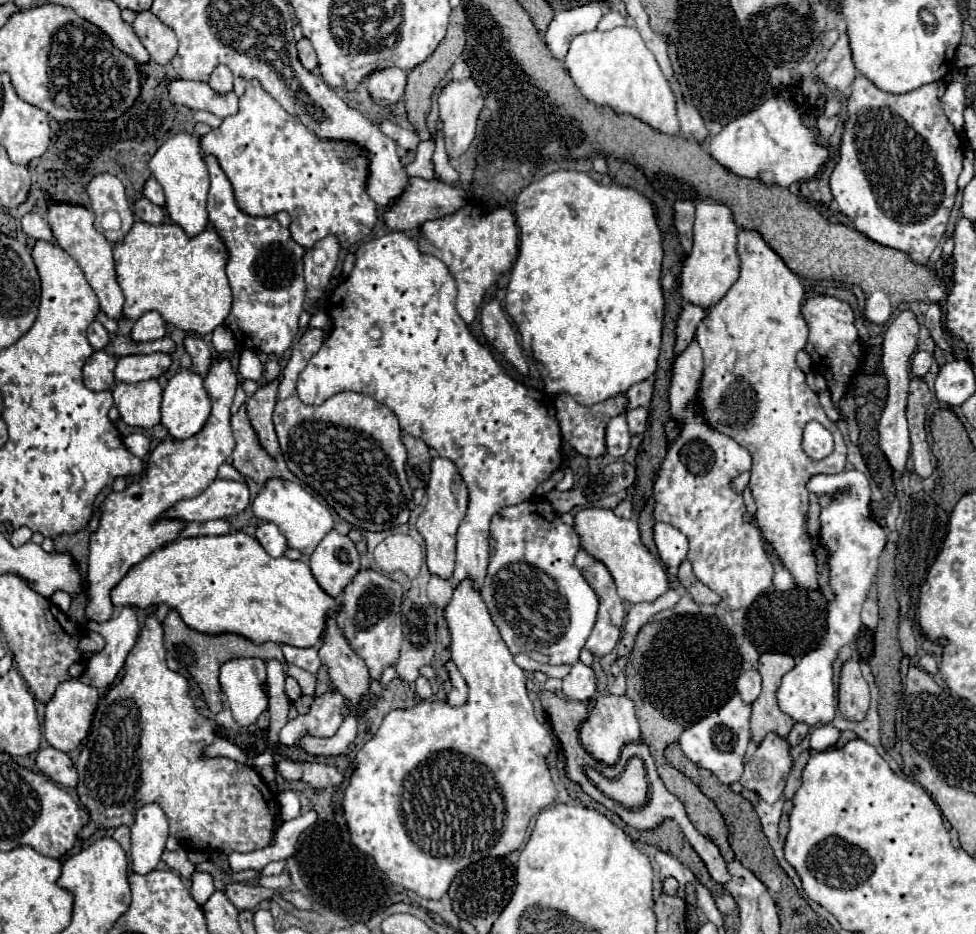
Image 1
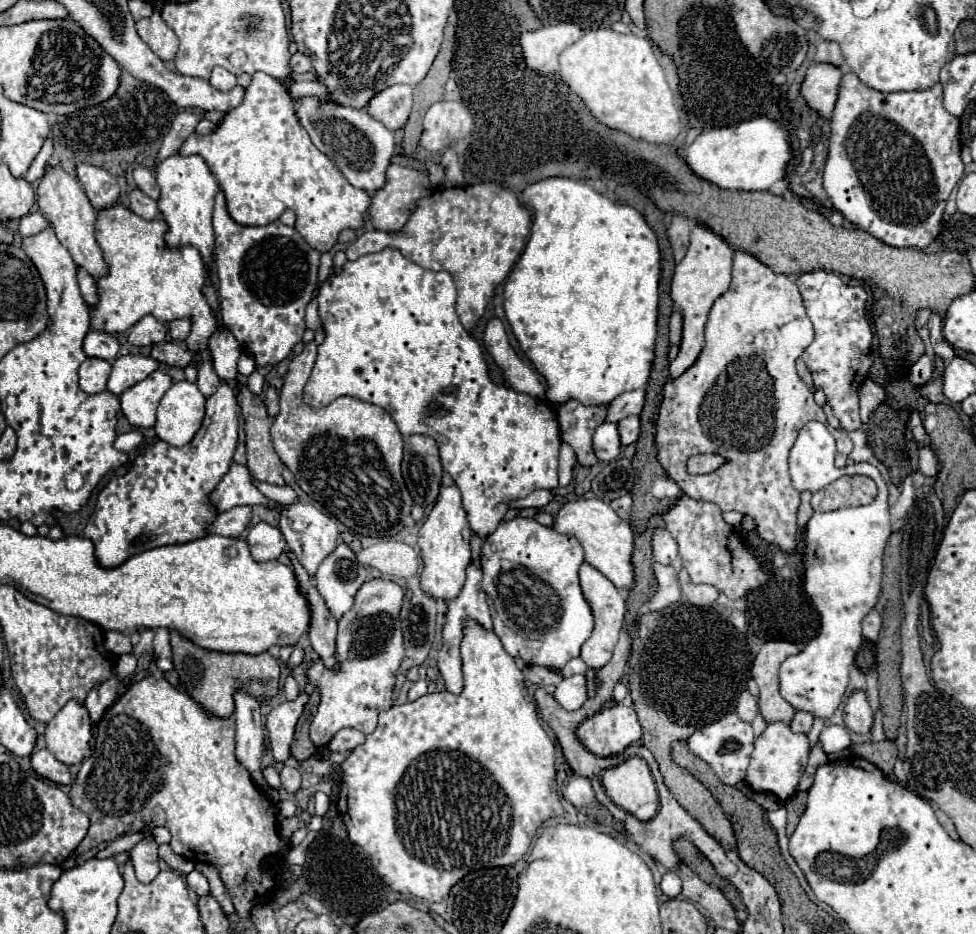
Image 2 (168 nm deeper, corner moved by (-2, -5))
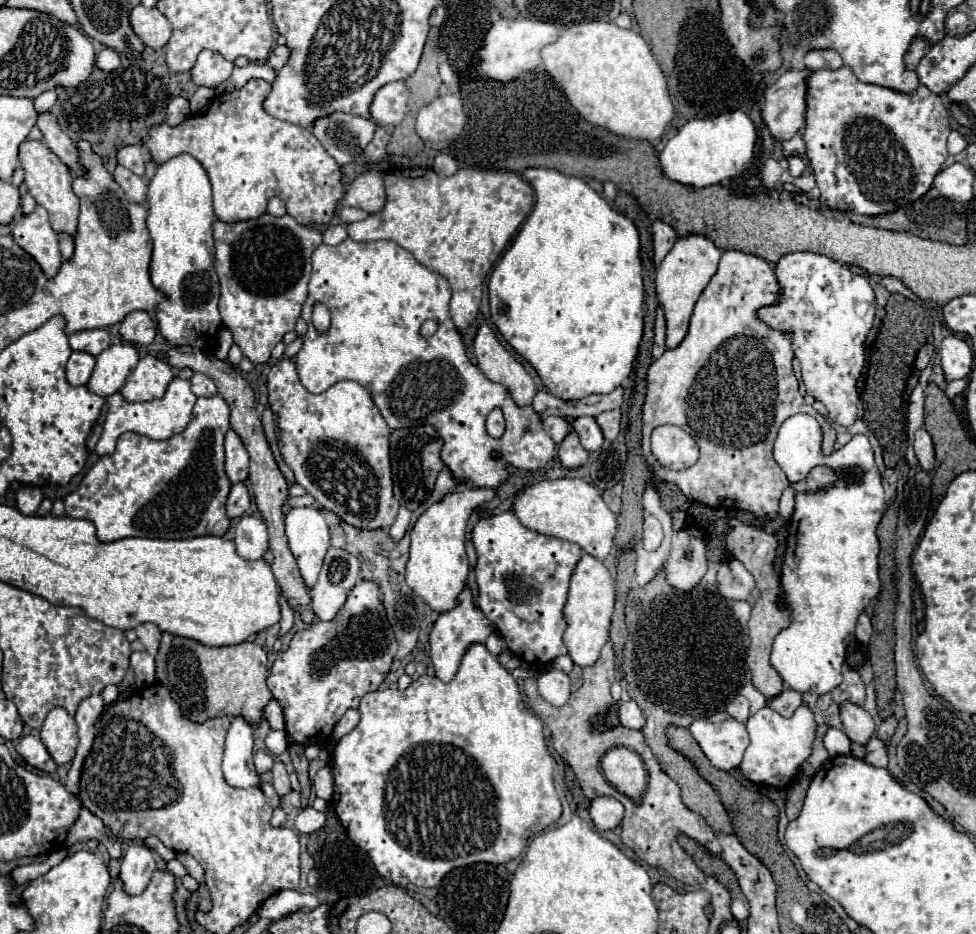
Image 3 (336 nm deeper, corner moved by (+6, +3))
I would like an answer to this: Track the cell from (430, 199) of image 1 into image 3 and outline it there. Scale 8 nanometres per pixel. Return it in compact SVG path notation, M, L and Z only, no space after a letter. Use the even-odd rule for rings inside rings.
M368 170L364 174L360 174L346 190L344 198L340 200L338 208L342 206L354 206L354 208L362 208L368 214L380 212L384 208L386 202L386 194L384 194L384 174L382 170Z

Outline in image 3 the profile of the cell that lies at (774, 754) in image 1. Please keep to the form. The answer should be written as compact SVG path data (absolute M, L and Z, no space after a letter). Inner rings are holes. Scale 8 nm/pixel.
M802 704L790 718L784 718L770 706L764 706L748 718L746 730L750 734L750 744L740 764L742 774L754 784L788 788L790 782L796 778L800 764L812 754L812 742L816 738L816 722L812 710Z

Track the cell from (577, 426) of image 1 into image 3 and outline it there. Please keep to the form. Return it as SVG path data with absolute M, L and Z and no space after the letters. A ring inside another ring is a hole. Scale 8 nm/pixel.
M572 432L566 440L558 446L558 460L564 468L580 468L588 460L588 452L582 448L578 436Z

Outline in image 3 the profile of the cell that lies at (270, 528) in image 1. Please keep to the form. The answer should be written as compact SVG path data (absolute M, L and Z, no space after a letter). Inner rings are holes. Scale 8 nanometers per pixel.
M242 516L236 526L238 528L234 528L234 544L238 542L238 556L242 556L244 560L260 560L268 550L268 532L264 520L254 516Z

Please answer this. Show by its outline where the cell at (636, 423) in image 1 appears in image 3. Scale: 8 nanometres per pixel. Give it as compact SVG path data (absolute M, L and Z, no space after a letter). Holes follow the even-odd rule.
M610 410L610 412L602 412L596 416L596 422L604 434L606 440L614 440L620 432L620 418L622 418L622 412L620 410Z

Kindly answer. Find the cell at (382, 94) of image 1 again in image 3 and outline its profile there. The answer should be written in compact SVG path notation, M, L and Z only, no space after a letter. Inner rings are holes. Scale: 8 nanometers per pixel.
M390 82L376 92L370 114L380 126L396 126L406 116L406 102L408 90L404 82Z

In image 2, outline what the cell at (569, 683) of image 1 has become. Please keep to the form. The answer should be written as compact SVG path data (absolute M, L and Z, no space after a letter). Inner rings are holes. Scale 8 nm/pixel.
M576 674L570 678L564 678L554 692L554 698L558 704L562 704L566 710L578 710L586 698L588 698L588 686L586 686L586 676Z

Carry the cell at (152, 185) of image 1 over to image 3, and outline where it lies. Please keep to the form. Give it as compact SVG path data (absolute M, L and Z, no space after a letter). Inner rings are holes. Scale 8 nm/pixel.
M128 144L128 146L118 148L118 152L116 152L116 160L118 160L118 164L126 166L126 168L128 168L128 170L132 170L134 174L144 176L144 162L146 162L146 154L144 154L142 146Z

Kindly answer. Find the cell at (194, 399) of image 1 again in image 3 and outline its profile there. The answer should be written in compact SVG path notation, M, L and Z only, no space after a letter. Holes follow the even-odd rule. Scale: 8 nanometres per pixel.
M174 378L164 394L164 398L160 400L152 400L152 402L126 402L122 398L122 394L112 394L106 398L108 402L108 414L106 414L106 422L104 422L104 430L100 434L100 440L96 444L96 452L98 456L106 456L112 454L116 449L116 440L120 434L124 432L136 432L142 436L148 436L152 440L168 440L174 434L180 434L186 424L192 418L192 408L196 402L194 392L190 390L190 382L182 380L182 378Z

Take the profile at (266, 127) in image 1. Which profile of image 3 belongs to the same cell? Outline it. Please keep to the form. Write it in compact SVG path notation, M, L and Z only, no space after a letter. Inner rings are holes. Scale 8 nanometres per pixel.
M250 80L240 90L214 96L206 112L198 116L188 116L188 120L180 122L178 126L168 126L166 122L156 124L154 128L150 128L142 144L148 148L156 164L164 164L166 160L178 154L194 156L208 172L214 194L214 214L222 222L240 222L258 218L266 212L268 200L272 196L278 196L286 202L288 214L294 216L300 224L328 224L332 220L332 214L336 212L336 204L346 192L346 186L340 180L342 176L340 166L322 148L318 138L310 130L266 114L262 102L268 96L268 92L270 92L268 82Z

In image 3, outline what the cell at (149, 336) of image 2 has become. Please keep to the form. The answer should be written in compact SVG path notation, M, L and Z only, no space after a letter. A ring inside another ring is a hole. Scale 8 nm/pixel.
M144 310L130 312L120 324L120 336L126 342L146 346L156 336L156 320L152 318L152 314L144 312Z

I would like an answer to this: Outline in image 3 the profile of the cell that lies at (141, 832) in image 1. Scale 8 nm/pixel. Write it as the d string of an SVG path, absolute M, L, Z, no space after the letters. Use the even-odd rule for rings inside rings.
M132 842L120 864L118 878L122 880L122 890L130 896L142 894L154 870L156 870L156 860L152 850L140 842Z

